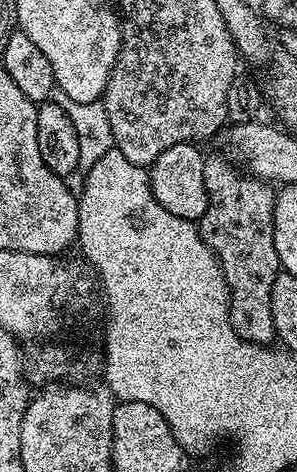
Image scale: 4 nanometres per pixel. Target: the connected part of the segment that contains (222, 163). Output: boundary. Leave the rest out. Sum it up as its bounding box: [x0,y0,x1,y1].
[197,154,281,345]

